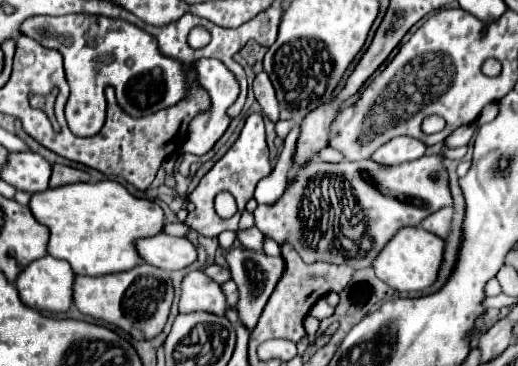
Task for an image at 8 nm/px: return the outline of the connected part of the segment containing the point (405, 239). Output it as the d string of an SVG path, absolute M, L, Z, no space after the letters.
M405 227L385 245L379 257L373 261L373 269L381 281L397 291L423 291L431 287L437 279L445 253L445 243L441 237L425 231L423 227Z

